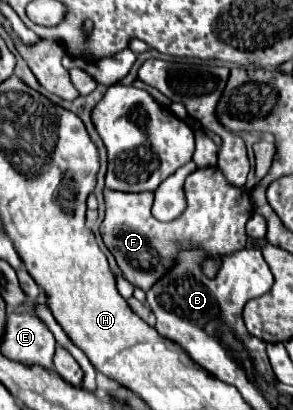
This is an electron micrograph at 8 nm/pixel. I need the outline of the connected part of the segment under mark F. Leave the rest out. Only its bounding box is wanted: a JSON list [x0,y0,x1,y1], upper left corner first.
[100,167,252,291]

